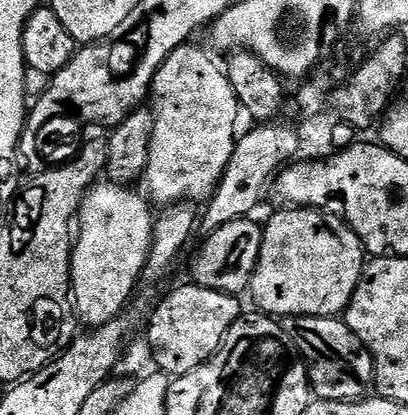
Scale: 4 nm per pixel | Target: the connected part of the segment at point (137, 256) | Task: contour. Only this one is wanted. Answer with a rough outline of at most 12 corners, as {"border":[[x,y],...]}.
{"border":[[134,187],[79,207],[71,295],[80,325],[122,313],[156,217]]}

